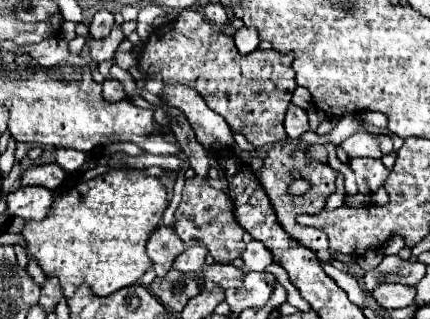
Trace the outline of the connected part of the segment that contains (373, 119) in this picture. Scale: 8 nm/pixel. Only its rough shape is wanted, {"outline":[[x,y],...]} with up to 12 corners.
{"outline":[[365,112],[363,122],[375,128],[387,128],[379,112]]}

